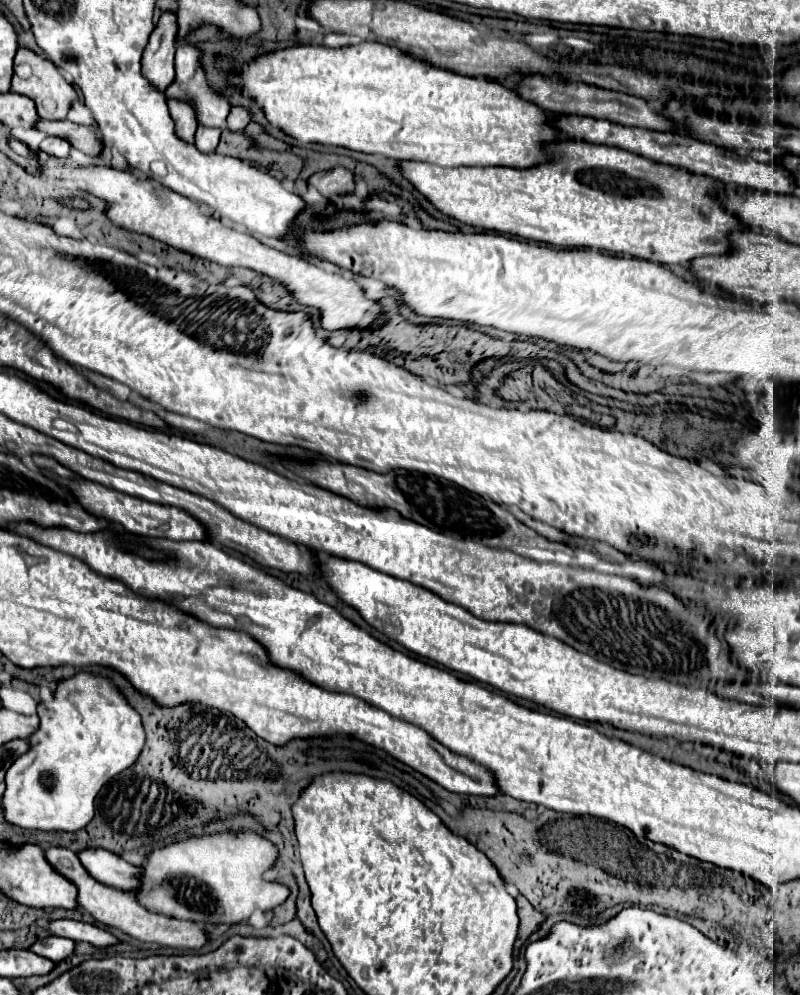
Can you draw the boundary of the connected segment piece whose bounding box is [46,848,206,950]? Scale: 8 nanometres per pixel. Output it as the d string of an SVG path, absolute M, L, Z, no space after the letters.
M50 848L50 850L46 850L46 858L62 876L66 876L68 880L72 880L76 884L76 888L78 888L78 906L84 908L86 912L90 912L98 922L102 922L106 926L112 926L112 928L120 928L122 932L126 932L132 938L138 938L142 942L156 942L156 944L170 946L170 948L198 950L198 948L202 948L206 944L206 934L200 928L200 924L190 922L190 920L176 920L172 916L150 912L130 892L116 890L112 886L100 884L98 880L94 880L88 874L88 870L80 864L78 856L72 850L68 850L68 848Z

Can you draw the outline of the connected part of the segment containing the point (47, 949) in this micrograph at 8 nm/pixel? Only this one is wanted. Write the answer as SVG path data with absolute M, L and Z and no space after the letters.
M50 936L50 938L38 940L30 950L40 954L40 956L46 956L52 962L62 962L62 960L66 960L74 952L74 942L68 940L68 938Z

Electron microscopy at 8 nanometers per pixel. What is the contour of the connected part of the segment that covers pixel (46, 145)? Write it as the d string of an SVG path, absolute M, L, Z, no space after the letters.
M56 136L44 138L44 140L40 142L40 146L38 146L40 152L44 152L44 154L48 154L48 156L56 156L56 158L68 156L68 154L70 154L70 148L72 148L72 146L70 146L66 140L56 138Z

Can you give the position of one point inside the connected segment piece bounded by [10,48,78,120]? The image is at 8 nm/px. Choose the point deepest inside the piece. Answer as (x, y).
(53, 96)

